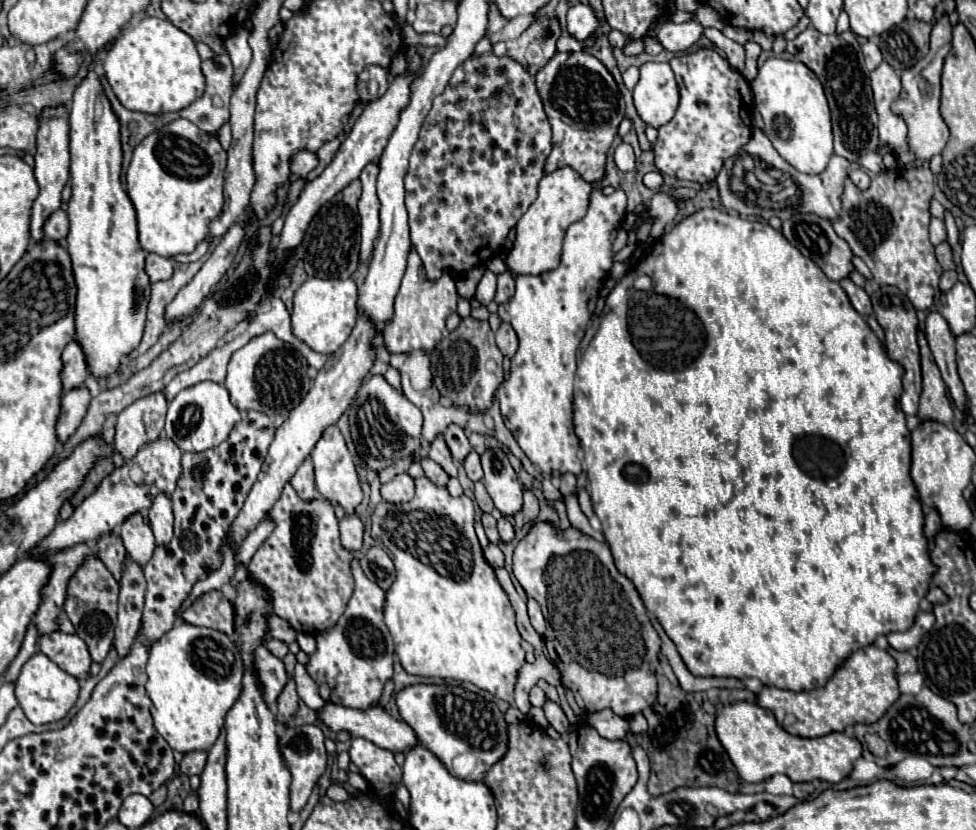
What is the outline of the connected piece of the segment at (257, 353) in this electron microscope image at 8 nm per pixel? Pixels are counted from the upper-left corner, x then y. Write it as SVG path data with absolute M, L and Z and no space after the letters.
M267 332L253 338L247 346L233 354L227 368L225 388L231 394L233 406L241 412L259 410L267 416L287 416L305 398L311 388L311 378L307 376L305 358L295 348L279 340L273 332Z

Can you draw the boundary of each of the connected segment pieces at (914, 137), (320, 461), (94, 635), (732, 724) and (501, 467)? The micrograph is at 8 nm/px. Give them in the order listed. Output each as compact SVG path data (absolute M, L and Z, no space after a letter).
M943 16L931 30L931 50L929 54L919 60L913 68L903 70L901 74L901 96L899 100L891 106L895 114L903 116L903 120L909 126L909 146L911 150L921 158L921 160L929 160L933 154L939 154L949 138L949 128L943 122L941 114L939 114L939 96L941 96L941 68L945 62L945 56L951 50L951 26L947 16Z
M329 426L323 432L321 440L317 442L317 446L311 452L311 460L313 460L313 466L315 466L315 484L317 484L319 494L323 498L327 498L329 502L339 504L345 510L345 514L355 514L357 506L363 502L361 480L359 480L357 470L355 470L355 460L349 454L345 440L343 440L337 426Z
M89 558L69 582L65 612L73 622L77 636L87 644L93 662L103 662L113 646L113 630L117 622L117 598L119 598L119 584L99 558Z
M747 702L721 708L717 712L715 728L723 748L745 782L763 782L773 774L785 774L793 782L825 780L837 784L851 774L855 760L863 754L861 742L857 738L849 738L845 732L831 732L821 738L793 736L777 724L769 710Z
M501 448L485 450L485 454L481 456L481 464L485 470L483 484L495 508L503 516L515 516L523 508L523 492L505 452Z

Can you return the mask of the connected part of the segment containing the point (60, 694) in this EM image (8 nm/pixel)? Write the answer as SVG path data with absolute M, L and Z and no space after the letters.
M37 652L33 654L25 666L19 672L17 686L15 686L15 696L19 700L19 706L23 708L25 716L33 724L49 724L49 722L59 722L63 720L69 710L75 706L77 696L79 696L79 682L71 674L63 672L55 662L51 662L45 654Z

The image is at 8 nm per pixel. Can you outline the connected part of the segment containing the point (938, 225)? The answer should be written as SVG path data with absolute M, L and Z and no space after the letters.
M933 218L933 220L931 220L931 226L929 226L929 236L931 236L931 244L933 244L933 246L945 242L945 240L947 240L947 228L945 228L945 222Z

